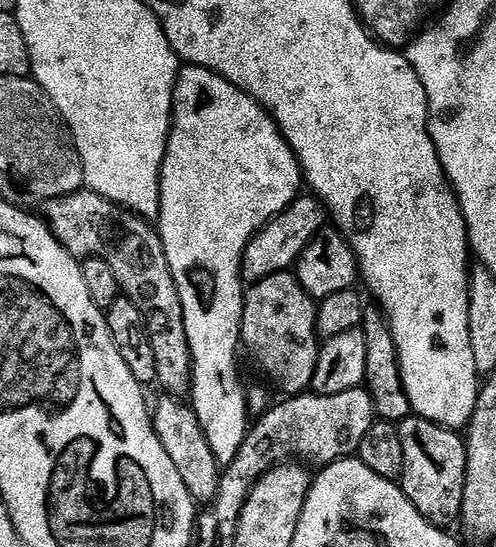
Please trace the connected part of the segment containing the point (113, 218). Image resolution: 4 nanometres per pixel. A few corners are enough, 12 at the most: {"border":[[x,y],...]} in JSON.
{"border":[[87,187],[44,202],[72,257],[97,257],[146,319],[159,388],[193,387],[159,232]]}

